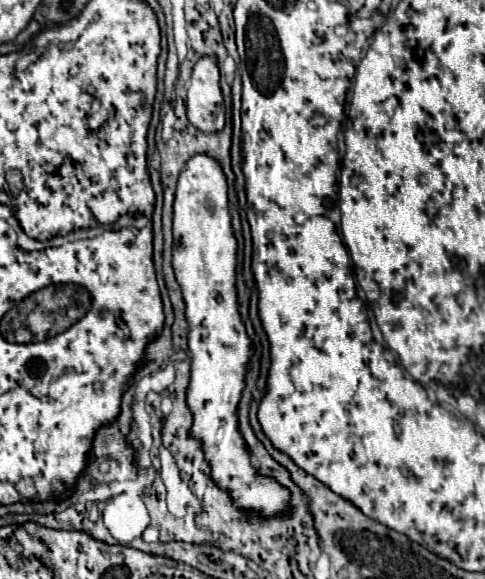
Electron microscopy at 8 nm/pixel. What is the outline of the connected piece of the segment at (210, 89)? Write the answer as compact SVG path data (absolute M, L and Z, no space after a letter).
M209 56L199 60L193 68L187 88L187 118L201 132L217 132L225 126L219 68Z

